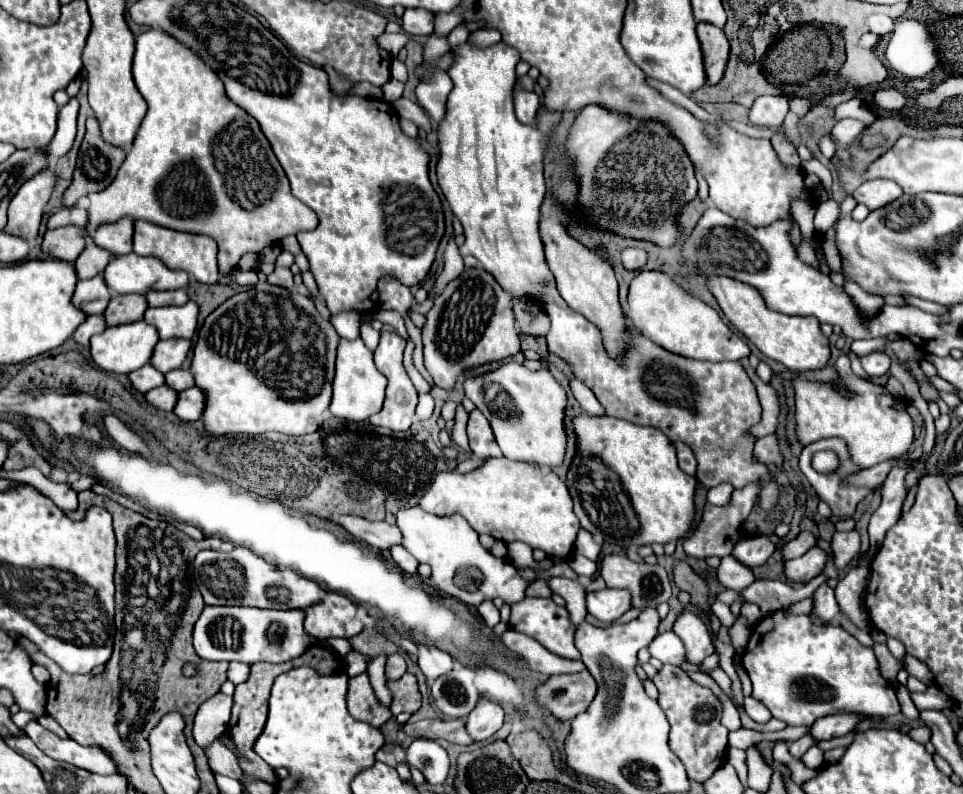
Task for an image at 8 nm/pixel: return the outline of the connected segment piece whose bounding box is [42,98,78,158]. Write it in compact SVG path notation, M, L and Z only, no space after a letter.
M72 98L64 108L60 108L58 114L58 130L48 146L42 148L48 158L60 158L64 156L76 138L76 116L78 116L78 100Z

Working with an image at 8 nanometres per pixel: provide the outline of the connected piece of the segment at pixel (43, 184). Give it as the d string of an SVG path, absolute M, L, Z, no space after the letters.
M46 168L44 172L32 176L32 180L24 182L10 202L8 224L4 232L20 236L24 240L34 240L38 236L44 206L52 196L56 180L56 172L52 168Z

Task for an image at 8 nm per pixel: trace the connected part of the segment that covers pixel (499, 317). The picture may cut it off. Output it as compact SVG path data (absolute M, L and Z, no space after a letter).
M464 268L464 276L454 278L426 314L422 342L424 366L434 384L446 390L454 386L462 370L518 354L520 338L510 294L484 268Z

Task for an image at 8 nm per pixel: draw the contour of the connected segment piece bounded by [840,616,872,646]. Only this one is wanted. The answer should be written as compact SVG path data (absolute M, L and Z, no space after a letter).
M840 616L840 626L844 626L844 630L848 630L858 642L862 642L864 646L872 646L872 636L866 630L860 630L858 626L854 626L846 616Z

